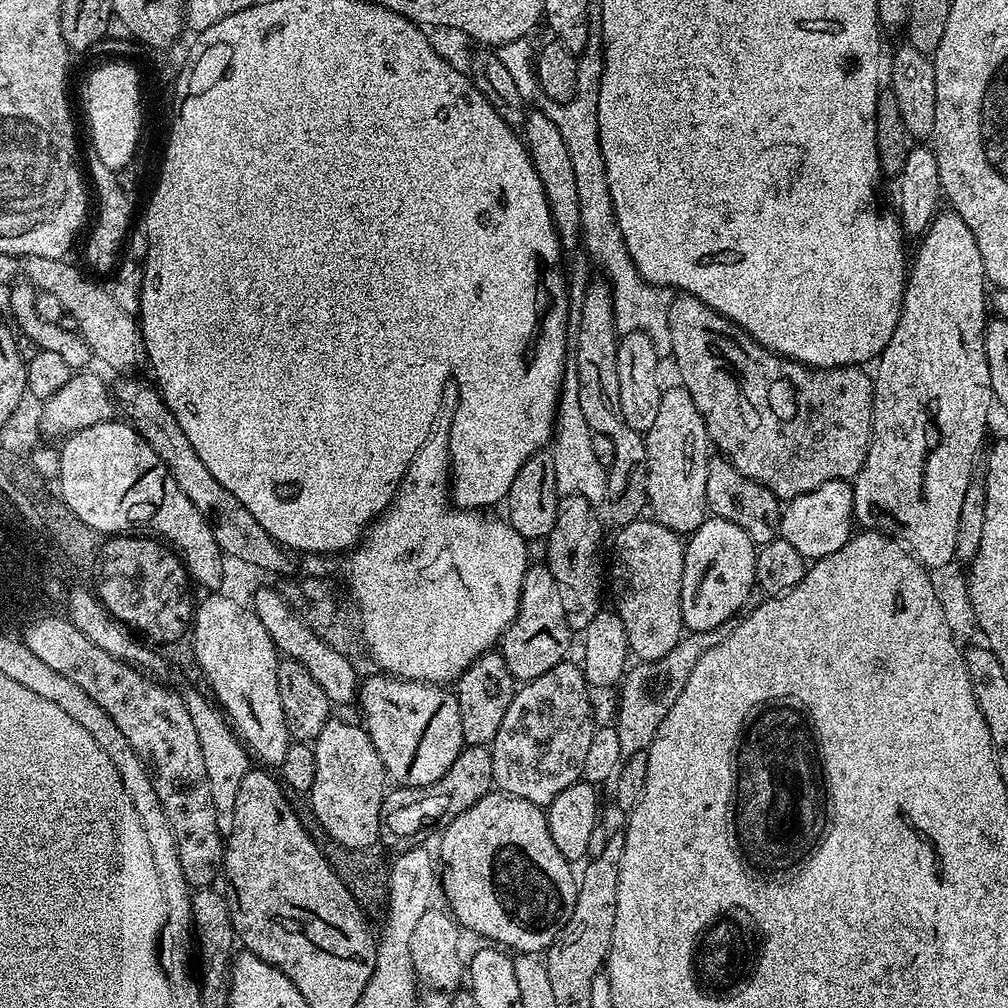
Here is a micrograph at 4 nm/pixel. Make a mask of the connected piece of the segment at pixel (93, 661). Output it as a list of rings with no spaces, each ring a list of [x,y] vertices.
[[[47,620],[31,628],[28,646],[42,662],[58,670],[58,674],[82,686],[82,690],[110,714],[126,742],[134,746],[142,762],[148,765],[158,802],[162,802],[162,810],[166,810],[166,818],[170,818],[170,830],[174,830],[174,842],[178,846],[186,882],[193,889],[215,885],[216,875],[219,877],[224,867],[222,832],[220,836],[220,828],[216,825],[218,813],[211,798],[201,743],[190,722],[183,695],[179,691],[171,692],[167,683],[160,683],[134,665],[100,650],[59,620]]]

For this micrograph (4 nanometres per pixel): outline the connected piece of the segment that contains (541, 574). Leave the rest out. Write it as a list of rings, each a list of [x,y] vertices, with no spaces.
[[[533,563],[522,582],[522,594],[516,616],[498,645],[500,655],[517,682],[533,680],[546,674],[546,670],[565,663],[567,656],[564,655],[574,639],[573,630],[567,624],[567,616],[554,574],[543,563]]]

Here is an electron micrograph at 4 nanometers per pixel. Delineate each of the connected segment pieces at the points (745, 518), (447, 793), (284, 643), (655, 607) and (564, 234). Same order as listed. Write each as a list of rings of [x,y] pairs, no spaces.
[[[719,454],[713,455],[708,461],[706,498],[711,515],[734,522],[734,526],[742,526],[742,530],[746,530],[753,544],[759,546],[777,539],[782,501],[773,492],[766,490],[766,486],[746,478],[746,474],[742,474]]]
[[[470,744],[464,747],[454,758],[454,766],[438,782],[430,786],[414,786],[413,788],[397,787],[397,792],[387,793],[380,811],[381,821],[396,820],[396,832],[400,836],[416,836],[423,828],[428,828],[432,820],[443,825],[449,817],[465,812],[474,802],[478,802],[493,791],[494,766],[492,765],[491,747],[483,744]]]
[[[261,586],[257,589],[250,601],[250,607],[255,612],[258,622],[262,622],[262,626],[266,626],[270,638],[276,644],[277,653],[297,660],[299,664],[304,664],[306,670],[310,670],[314,682],[318,682],[318,686],[322,686],[326,698],[333,706],[348,704],[351,700],[353,703],[357,699],[358,676],[356,680],[356,668],[352,665],[355,663],[349,657],[338,654],[338,650],[331,648],[318,634],[314,634],[314,630],[310,630],[310,626],[306,626],[304,619],[284,601],[284,597],[275,587]]]
[[[641,518],[623,525],[616,536],[616,545],[612,548],[612,568],[610,564],[610,588],[616,599],[614,611],[620,616],[626,628],[631,655],[640,660],[663,661],[665,656],[678,646],[682,633],[685,631],[682,618],[682,570],[684,569],[685,541],[677,533],[662,526],[655,518]]]
[[[543,110],[529,111],[524,117],[522,139],[534,170],[538,174],[538,182],[542,182],[542,190],[550,206],[550,214],[556,227],[556,236],[560,239],[561,249],[568,250],[575,244],[579,245],[582,240],[580,230],[582,210],[578,206],[578,186],[574,182],[574,166],[570,162],[570,154],[566,151],[566,142],[562,142],[558,126],[550,122],[550,118]]]

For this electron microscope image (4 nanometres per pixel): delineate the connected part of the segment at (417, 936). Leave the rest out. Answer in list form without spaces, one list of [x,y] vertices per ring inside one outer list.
[[[431,908],[418,918],[418,923],[410,934],[410,958],[416,981],[423,989],[426,987],[438,994],[453,995],[465,979],[474,936],[468,929],[462,929],[447,911],[444,912]]]

